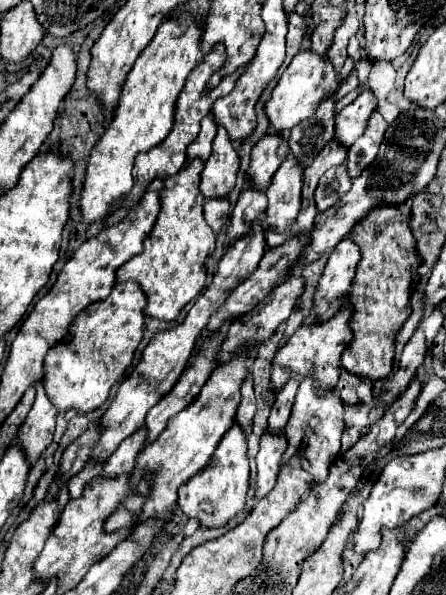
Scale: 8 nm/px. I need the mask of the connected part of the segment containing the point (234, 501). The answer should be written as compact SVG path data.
M234 422L232 430L224 434L220 440L220 446L216 446L216 454L212 454L212 462L200 470L200 474L194 474L184 486L178 490L178 506L188 518L198 520L206 528L224 526L230 518L240 514L246 504L246 492L248 492L248 458L246 458L246 436L242 428Z

